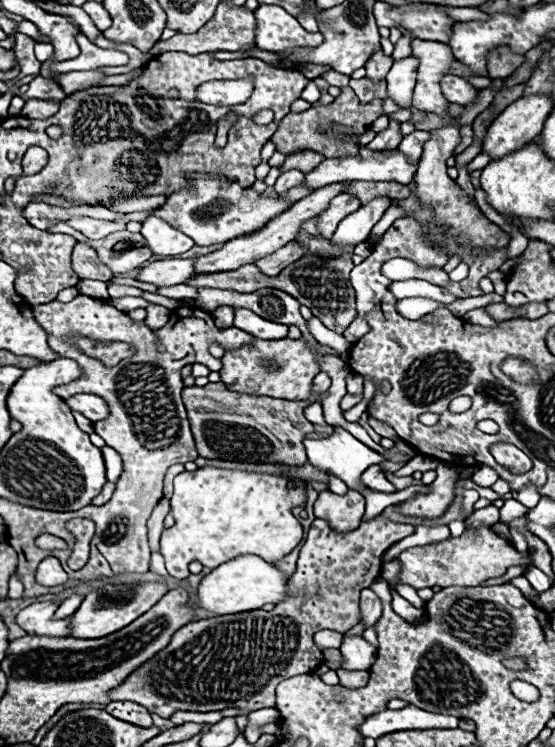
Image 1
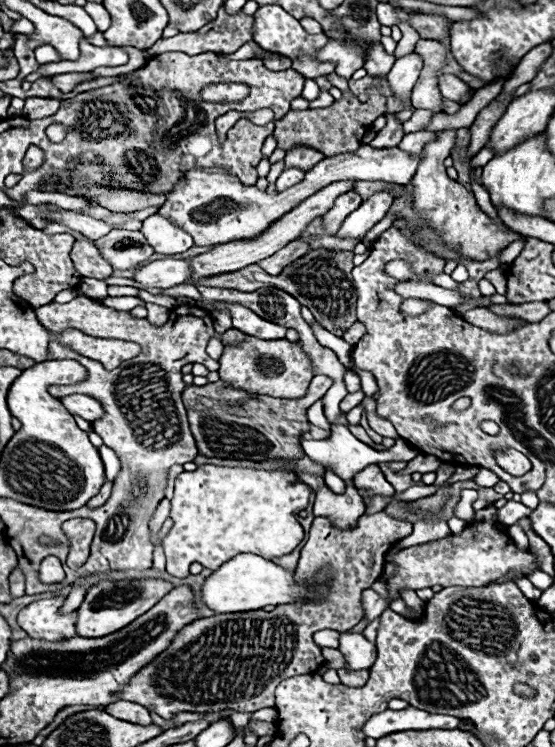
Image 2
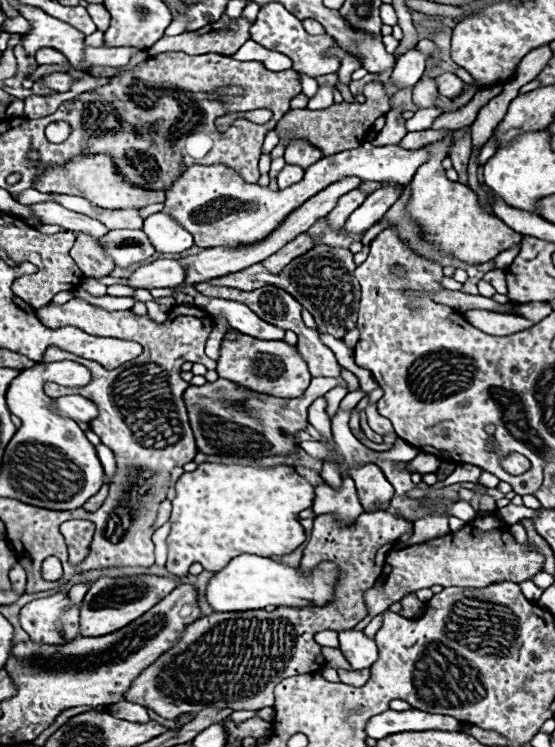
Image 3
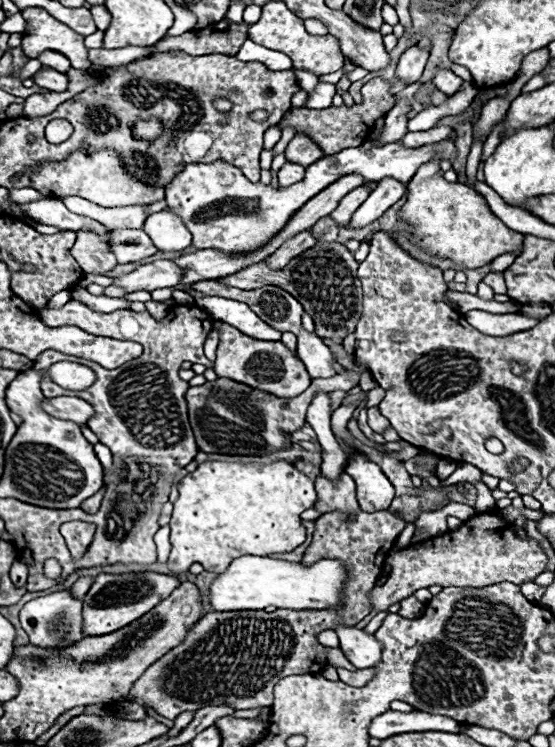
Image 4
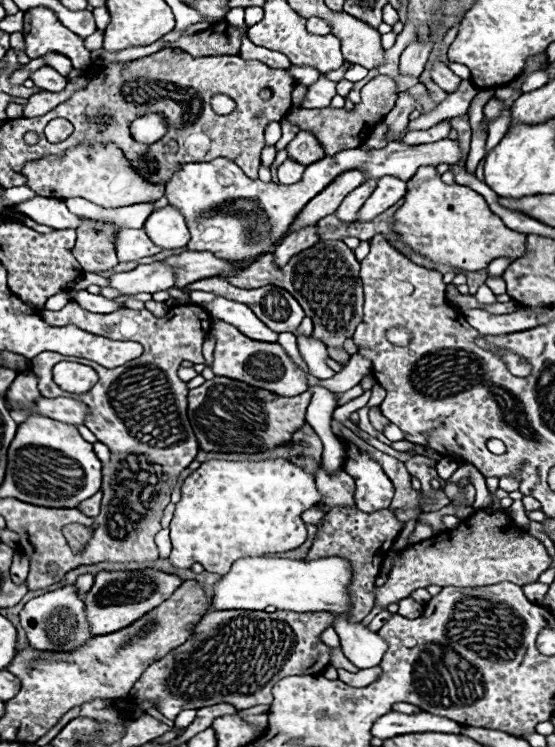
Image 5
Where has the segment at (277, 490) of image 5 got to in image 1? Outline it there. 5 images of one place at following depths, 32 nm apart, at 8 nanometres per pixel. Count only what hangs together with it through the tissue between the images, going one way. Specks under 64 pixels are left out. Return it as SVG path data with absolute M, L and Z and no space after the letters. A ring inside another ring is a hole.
M212 466L178 474L170 498L176 524L166 528L160 540L170 576L186 578L192 560L216 568L242 554L256 554L266 562L284 558L302 540L302 526L294 518L292 508L304 504L304 500L304 488L288 488L288 480L282 476Z

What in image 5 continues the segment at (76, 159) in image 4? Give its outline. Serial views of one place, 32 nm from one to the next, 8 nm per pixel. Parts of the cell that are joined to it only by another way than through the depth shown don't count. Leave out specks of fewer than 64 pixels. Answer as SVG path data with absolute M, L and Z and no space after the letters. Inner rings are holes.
M82 142L78 148L70 150L62 158L48 156L36 162L28 162L24 166L24 176L28 178L28 186L38 196L48 196L48 198L58 198L58 200L86 198L104 208L156 202L164 196L164 186L150 184L144 178L140 178L132 170L132 166L128 166L128 160L124 158L124 154L112 144L94 146L94 144Z

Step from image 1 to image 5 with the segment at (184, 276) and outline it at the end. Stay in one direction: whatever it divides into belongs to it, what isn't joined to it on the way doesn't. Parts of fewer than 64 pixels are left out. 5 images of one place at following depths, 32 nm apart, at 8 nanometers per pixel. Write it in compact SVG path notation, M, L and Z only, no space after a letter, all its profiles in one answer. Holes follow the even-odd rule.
M166 262L140 264L130 272L110 276L110 286L118 288L122 294L138 294L138 292L158 292L172 288L176 284L176 274L172 266Z

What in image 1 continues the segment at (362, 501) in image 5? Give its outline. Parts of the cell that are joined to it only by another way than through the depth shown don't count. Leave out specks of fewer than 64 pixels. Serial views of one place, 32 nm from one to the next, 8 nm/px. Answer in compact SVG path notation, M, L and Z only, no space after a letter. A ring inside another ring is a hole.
M370 466L364 474L362 474L362 482L370 488L370 490L376 490L376 492L396 492L396 486L386 480L384 472L380 470L380 466Z

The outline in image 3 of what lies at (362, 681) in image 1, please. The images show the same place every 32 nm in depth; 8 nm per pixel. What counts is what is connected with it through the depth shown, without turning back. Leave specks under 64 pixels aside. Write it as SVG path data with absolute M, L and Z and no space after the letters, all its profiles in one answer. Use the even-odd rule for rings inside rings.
M338 670L338 676L340 676L340 682L348 684L348 686L364 686L370 678L370 670Z

